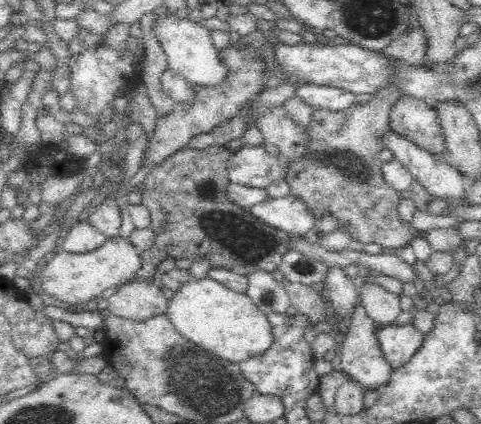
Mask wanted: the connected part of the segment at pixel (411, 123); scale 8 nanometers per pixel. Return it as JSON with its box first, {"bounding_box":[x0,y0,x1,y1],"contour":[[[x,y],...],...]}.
{"bounding_box":[389,98,445,157],"contour":[[[419,98],[398,99],[390,113],[389,127],[437,157],[444,151],[445,140],[437,110]]]}

